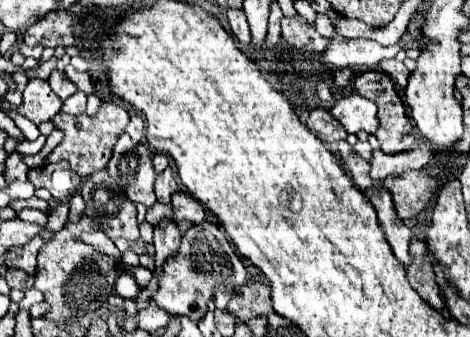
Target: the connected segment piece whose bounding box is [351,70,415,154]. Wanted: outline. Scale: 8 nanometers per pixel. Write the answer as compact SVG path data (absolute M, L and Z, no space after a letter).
M365 70L365 72L357 72L357 76L351 80L355 92L359 96L369 96L369 100L373 100L379 108L377 112L377 118L379 118L379 128L377 132L373 134L379 144L381 144L381 152L385 154L399 154L399 152L407 152L407 150L413 150L415 146L415 126L413 122L409 122L409 116L405 112L405 106L393 86L393 80L383 74L381 70Z

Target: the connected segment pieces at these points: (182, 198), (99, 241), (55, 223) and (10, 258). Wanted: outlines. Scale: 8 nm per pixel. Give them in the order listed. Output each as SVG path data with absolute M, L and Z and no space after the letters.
M177 192L173 194L173 210L175 210L175 222L189 220L193 224L199 224L205 220L205 206L197 202L189 192Z
M85 232L85 234L81 236L81 242L85 242L85 244L89 244L89 246L93 246L97 252L109 254L109 256L117 262L117 270L121 272L121 268L123 268L121 252L119 252L119 250L117 250L117 246L113 244L113 240L105 238L105 234L101 234L101 232Z
M61 202L57 206L53 206L53 210L49 212L49 224L47 228L53 232L59 232L67 222L67 202Z
M35 236L29 244L25 246L15 246L15 248L9 248L5 252L5 260L3 260L3 268L5 270L23 270L27 274L33 274L35 270L35 264L37 264L37 252L41 250L41 236Z

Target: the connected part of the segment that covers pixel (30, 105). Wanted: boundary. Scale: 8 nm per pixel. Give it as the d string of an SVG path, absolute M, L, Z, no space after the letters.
M31 80L23 92L23 104L13 106L7 100L1 102L1 110L17 110L37 126L45 120L51 120L63 106L63 100L51 90L51 86L43 80Z

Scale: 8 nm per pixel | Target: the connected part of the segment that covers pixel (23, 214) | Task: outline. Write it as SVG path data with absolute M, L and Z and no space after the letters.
M21 210L19 212L19 218L21 220L27 220L27 222L37 222L37 224L47 224L47 216L43 214L43 212L39 212L39 210Z

